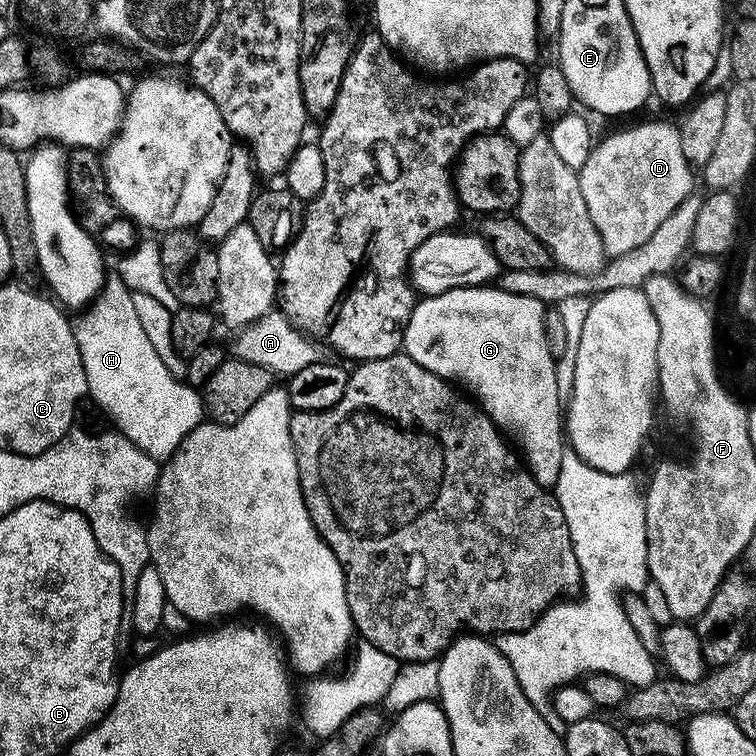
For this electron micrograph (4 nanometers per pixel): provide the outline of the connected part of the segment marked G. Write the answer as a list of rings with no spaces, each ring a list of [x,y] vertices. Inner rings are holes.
[[[499,286],[455,288],[437,296],[425,296],[417,303],[404,331],[402,348],[406,355],[418,362],[418,366],[449,382],[465,384],[475,403],[484,409],[501,433],[518,449],[532,477],[544,488],[552,490],[558,482],[558,470],[562,470],[566,428],[562,423],[556,361],[552,360],[550,346],[546,342],[545,311],[546,306],[541,300],[510,294]]]

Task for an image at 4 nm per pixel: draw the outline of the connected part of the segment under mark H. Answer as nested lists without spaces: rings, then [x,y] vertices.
[[[109,275],[90,307],[79,313],[74,331],[86,370],[87,395],[103,410],[115,431],[163,462],[205,419],[204,401],[193,385],[174,378],[166,368],[142,330],[132,294],[120,277]]]

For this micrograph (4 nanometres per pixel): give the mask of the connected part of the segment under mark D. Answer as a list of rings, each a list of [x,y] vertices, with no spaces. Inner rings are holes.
[[[648,120],[622,132],[612,132],[592,149],[586,166],[578,169],[582,199],[590,210],[590,222],[602,238],[609,257],[626,254],[634,246],[642,246],[676,207],[693,195],[694,169],[682,154],[680,129],[675,123]]]

